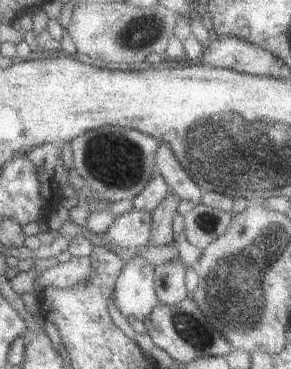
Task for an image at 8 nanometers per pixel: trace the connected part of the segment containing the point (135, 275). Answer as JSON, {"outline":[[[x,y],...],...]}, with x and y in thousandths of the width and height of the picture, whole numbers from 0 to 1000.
{"outline":[[[488,688],[436,699],[392,794],[392,824],[419,856],[460,878],[474,864],[502,875],[550,821],[533,780],[533,718],[502,707]]]}

